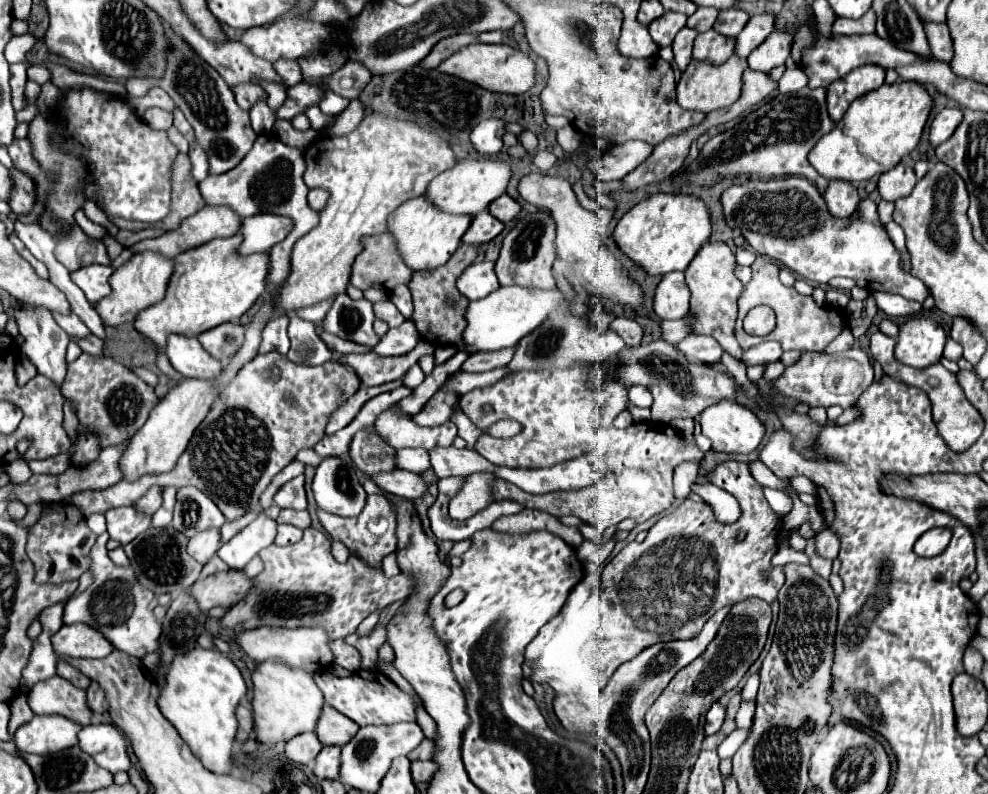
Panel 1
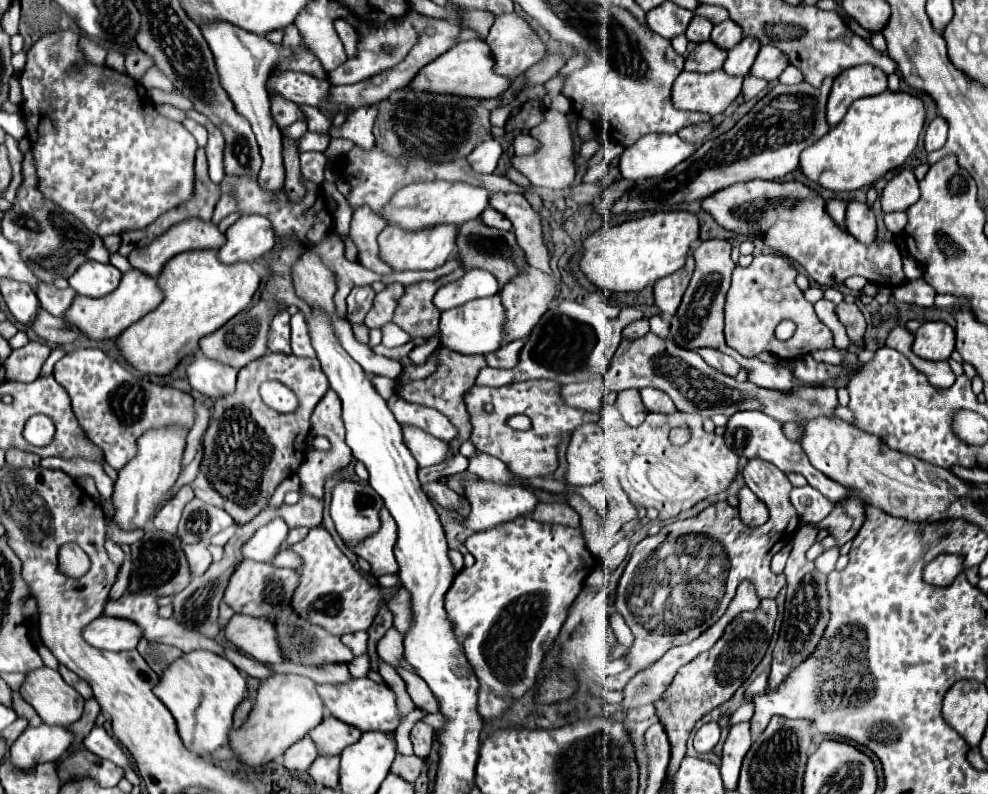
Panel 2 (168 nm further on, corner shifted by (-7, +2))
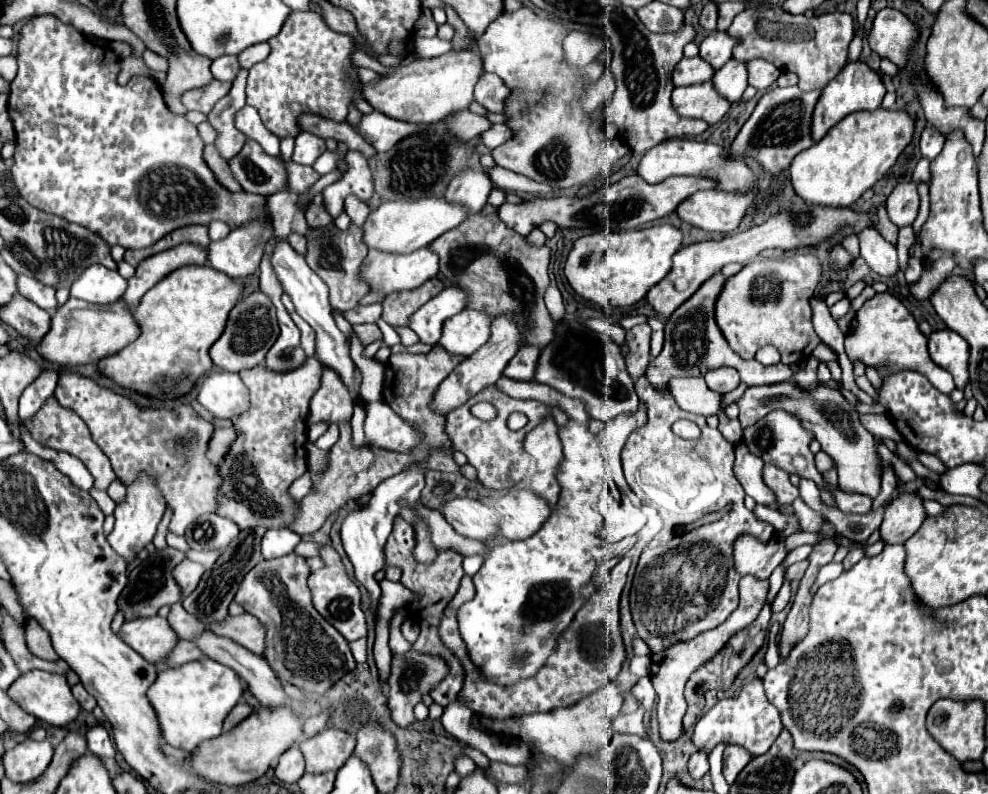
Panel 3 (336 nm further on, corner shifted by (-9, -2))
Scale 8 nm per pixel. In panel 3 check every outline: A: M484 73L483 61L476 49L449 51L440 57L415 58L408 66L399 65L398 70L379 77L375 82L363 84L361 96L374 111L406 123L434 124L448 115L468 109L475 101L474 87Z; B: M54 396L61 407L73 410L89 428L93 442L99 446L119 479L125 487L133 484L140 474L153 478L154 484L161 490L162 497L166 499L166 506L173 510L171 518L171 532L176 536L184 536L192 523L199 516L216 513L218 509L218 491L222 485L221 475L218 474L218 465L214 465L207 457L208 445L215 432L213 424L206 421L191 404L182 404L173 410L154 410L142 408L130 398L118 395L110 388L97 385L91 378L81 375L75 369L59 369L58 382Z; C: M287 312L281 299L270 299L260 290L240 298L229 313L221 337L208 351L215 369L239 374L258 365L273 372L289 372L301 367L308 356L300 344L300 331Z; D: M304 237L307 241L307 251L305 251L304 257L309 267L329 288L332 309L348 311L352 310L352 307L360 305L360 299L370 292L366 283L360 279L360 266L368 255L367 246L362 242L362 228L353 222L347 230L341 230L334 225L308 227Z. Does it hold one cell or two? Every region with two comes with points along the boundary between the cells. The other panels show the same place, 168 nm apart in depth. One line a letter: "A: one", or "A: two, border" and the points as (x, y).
A: one
B: one
C: two, border (270, 299), (275, 307), (279, 332), (265, 353), (264, 365)
D: one

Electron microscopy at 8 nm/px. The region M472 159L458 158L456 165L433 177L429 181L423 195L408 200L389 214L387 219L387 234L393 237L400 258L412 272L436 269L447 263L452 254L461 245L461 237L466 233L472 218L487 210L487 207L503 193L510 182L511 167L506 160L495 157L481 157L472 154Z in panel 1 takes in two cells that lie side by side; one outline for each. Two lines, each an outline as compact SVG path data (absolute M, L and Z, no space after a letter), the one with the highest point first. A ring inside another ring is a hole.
M472 154L472 159L458 158L456 165L433 177L423 195L429 204L440 209L440 212L451 215L468 215L475 217L487 210L487 207L503 193L510 182L511 167L506 160L495 157L481 157Z
M418 196L408 200L389 214L387 234L393 237L400 258L412 272L436 269L447 263L461 245L461 237L466 233L473 217L451 215L429 204L425 197Z

